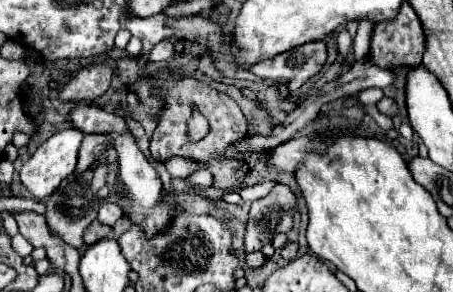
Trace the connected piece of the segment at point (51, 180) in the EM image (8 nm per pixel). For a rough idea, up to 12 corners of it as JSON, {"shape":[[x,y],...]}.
{"shape":[[83,133],[49,137],[21,167],[35,199],[49,197],[77,163]]}

